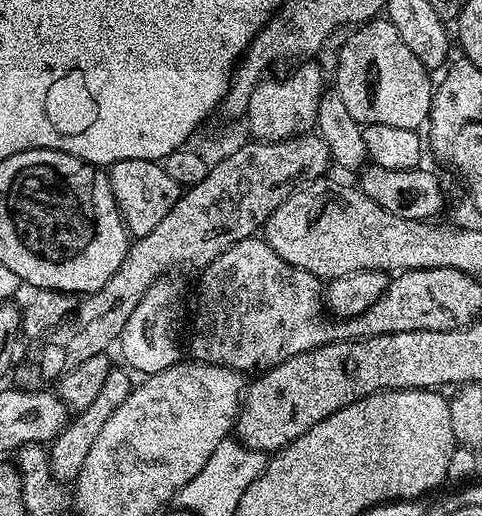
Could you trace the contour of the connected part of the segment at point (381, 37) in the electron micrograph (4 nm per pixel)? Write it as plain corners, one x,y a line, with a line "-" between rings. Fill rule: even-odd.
385,17
371,19
363,23
342,43
338,51
338,68
334,71
336,90
344,97
344,106
348,113
356,117
360,124
375,123
376,125
396,125
399,129
418,131
427,126
430,117
430,102
434,96
434,87
430,83
431,72
404,45
400,33
396,33
396,25
392,25

